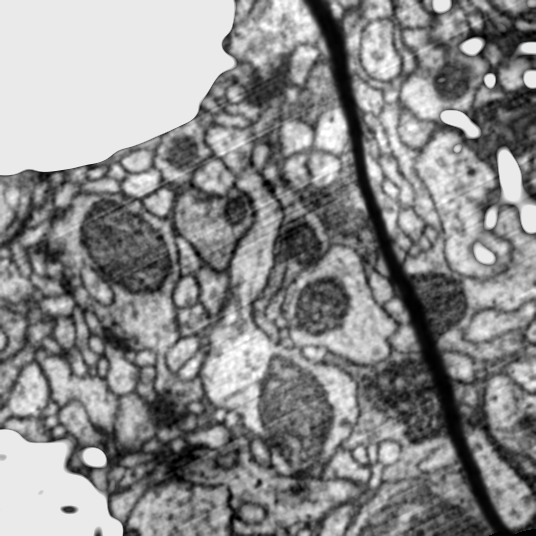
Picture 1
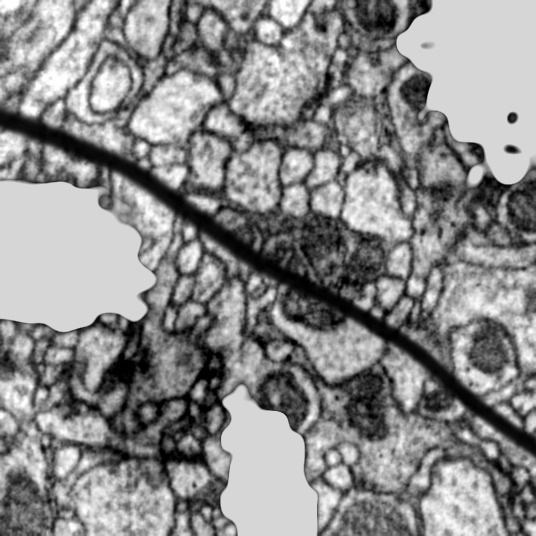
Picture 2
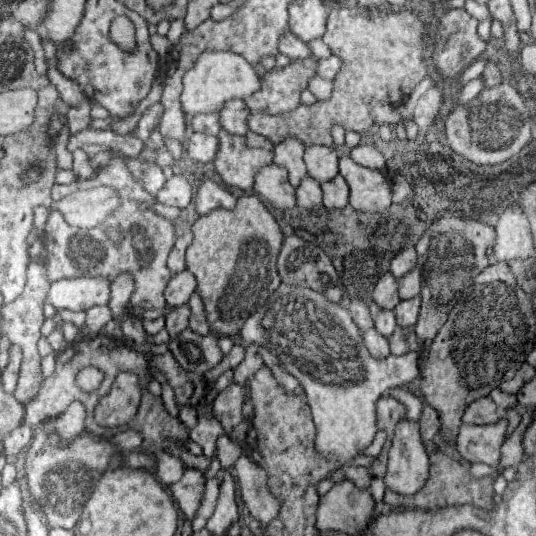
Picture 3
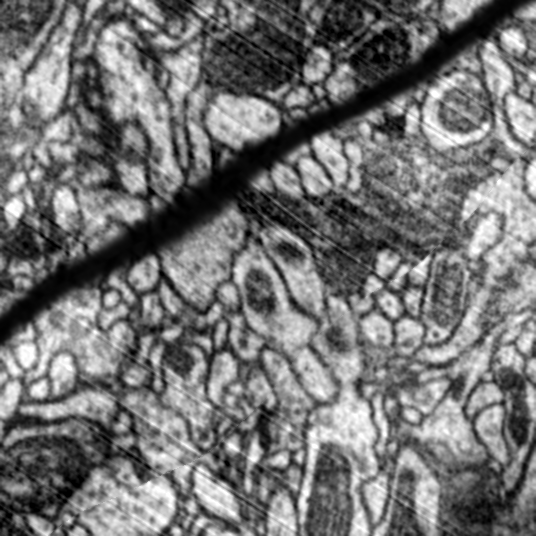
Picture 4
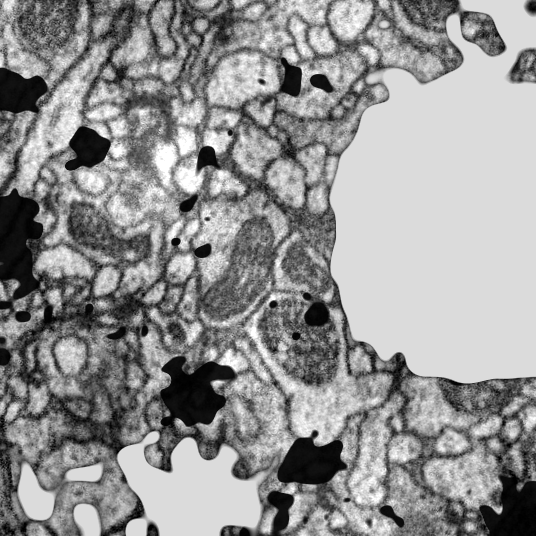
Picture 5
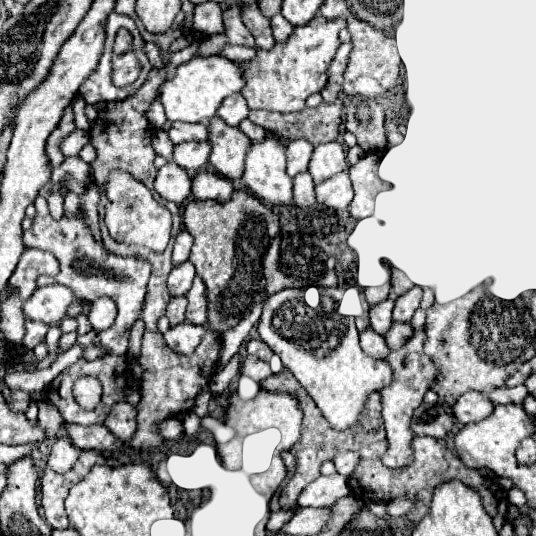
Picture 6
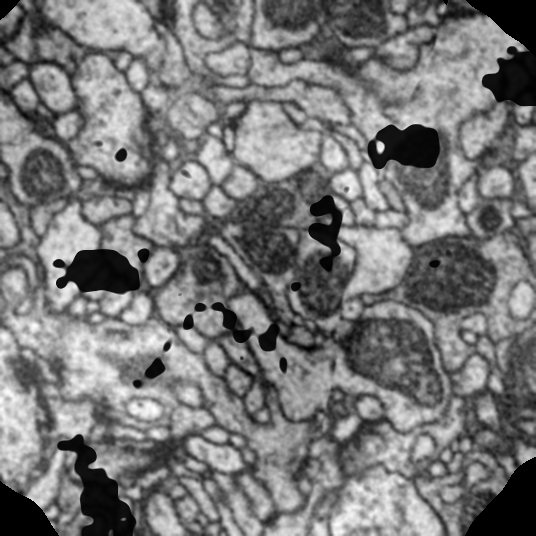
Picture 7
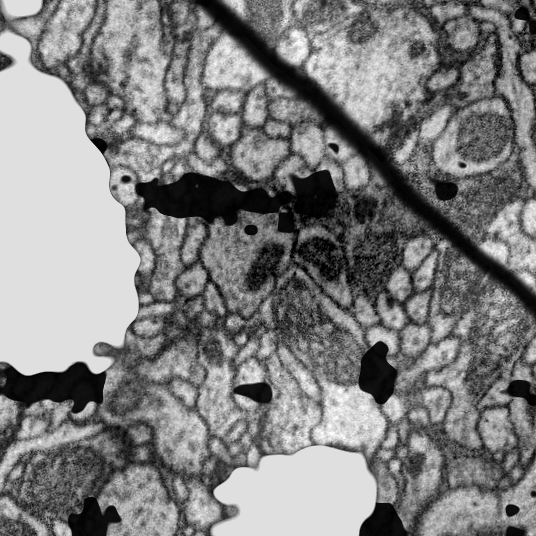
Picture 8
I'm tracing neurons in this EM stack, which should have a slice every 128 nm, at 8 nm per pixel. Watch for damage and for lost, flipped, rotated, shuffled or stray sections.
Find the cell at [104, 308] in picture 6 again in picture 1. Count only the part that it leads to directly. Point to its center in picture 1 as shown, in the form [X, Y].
[124, 377]

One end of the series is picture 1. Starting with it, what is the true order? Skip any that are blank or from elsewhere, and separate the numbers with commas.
1, 7, 2, 6, 5, 3, 8, 4

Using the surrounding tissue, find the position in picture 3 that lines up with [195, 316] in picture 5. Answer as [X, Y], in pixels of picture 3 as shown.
[204, 328]

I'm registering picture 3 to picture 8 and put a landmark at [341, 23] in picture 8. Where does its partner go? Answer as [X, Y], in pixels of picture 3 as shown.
[356, 6]

